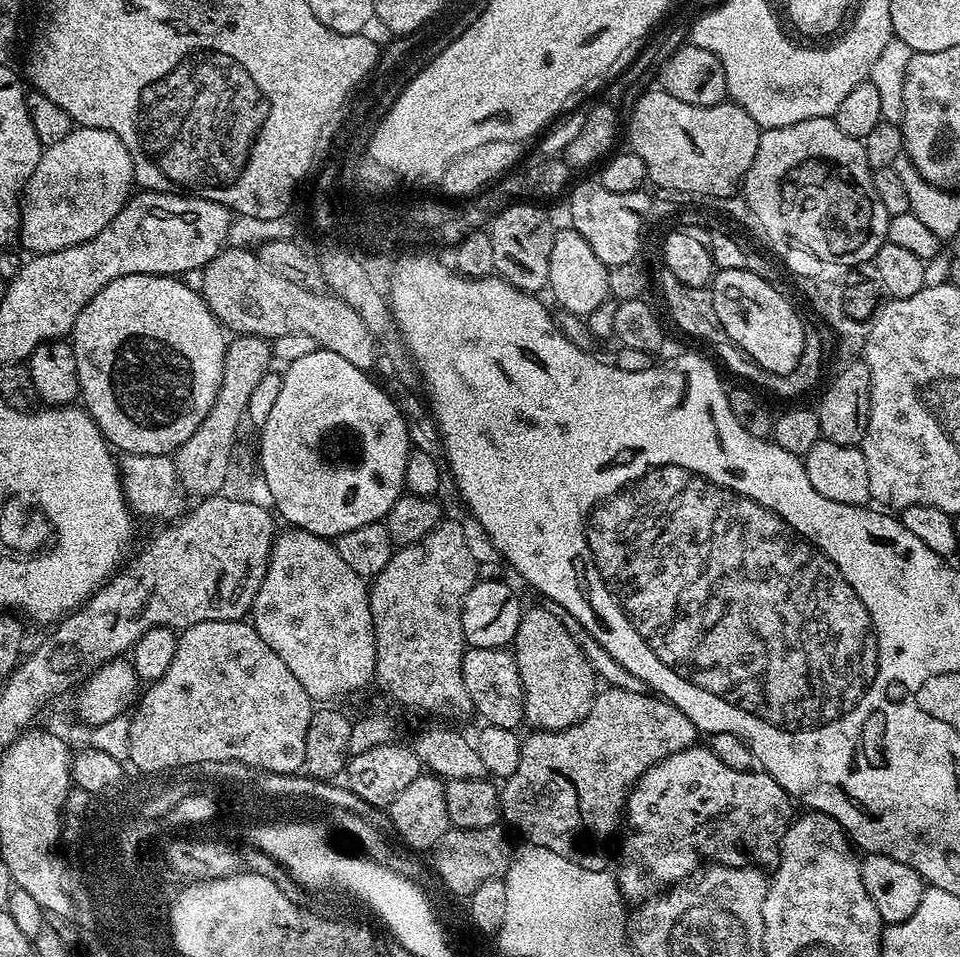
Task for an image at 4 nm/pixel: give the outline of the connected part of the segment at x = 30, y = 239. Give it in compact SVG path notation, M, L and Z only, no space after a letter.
M73 128L66 138L47 145L41 151L39 164L22 193L18 240L30 250L29 253L40 255L57 252L96 237L124 207L134 181L129 148L117 135L101 128Z

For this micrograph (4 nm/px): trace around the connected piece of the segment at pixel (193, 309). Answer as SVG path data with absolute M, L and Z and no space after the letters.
M126 274L114 278L78 314L76 325L70 333L70 343L74 350L74 358L78 366L78 382L80 383L79 399L92 421L100 428L100 433L113 449L130 455L164 455L175 453L176 449L198 430L198 426L210 414L210 406L214 406L214 398L218 398L218 386L222 382L224 355L228 349L226 332L214 313L208 309L208 303L197 289L185 284L183 279L175 276L151 276L150 274Z

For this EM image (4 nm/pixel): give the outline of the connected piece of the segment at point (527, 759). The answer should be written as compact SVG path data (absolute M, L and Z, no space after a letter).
M609 686L597 691L596 701L590 706L590 714L586 714L586 718L582 718L574 726L555 730L532 730L529 733L529 736L525 735L522 740L521 758L519 759L518 768L502 784L500 810L503 819L508 821L512 816L520 816L519 831L521 833L544 832L543 847L554 850L554 854L562 854L562 858L572 860L576 864L583 864L586 870L594 870L595 872L601 871L602 864L592 859L603 850L604 843L608 840L608 835L615 828L619 829L621 827L624 802L628 799L629 788L635 784L636 780L647 768L654 766L659 760L674 754L678 750L686 750L693 747L697 743L696 736L698 737L698 730L694 726L694 722L690 722L690 718L686 718L686 714L682 710L678 710L678 706L674 706L669 700L655 694L649 694L647 691L631 692L630 690Z

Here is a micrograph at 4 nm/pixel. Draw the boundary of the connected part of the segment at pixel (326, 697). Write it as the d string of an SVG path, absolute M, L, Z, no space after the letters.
M291 526L285 527L285 529L281 536L279 533L273 539L268 569L262 578L262 586L258 586L258 594L252 603L250 623L258 630L258 634L266 642L266 646L270 646L270 650L274 650L274 654L278 654L278 658L282 658L282 662L286 662L290 674L294 674L294 678L298 678L298 682L302 682L302 690L306 690L306 694L313 702L340 702L336 700L342 699L343 696L352 696L355 692L362 691L368 683L373 683L376 680L376 627L372 621L372 611L368 601L370 588L365 577L354 574L354 570L350 570L349 564L342 559L342 554L338 554L335 543L329 537L319 536Z

